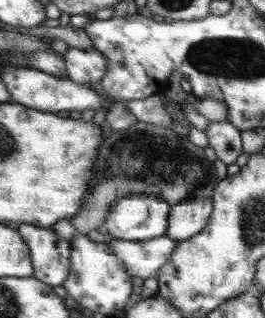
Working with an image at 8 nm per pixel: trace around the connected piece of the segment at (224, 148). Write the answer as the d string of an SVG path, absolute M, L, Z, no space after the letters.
M230 122L213 123L205 128L205 135L209 141L209 146L217 159L223 161L225 165L235 163L237 158L243 154L241 132Z

